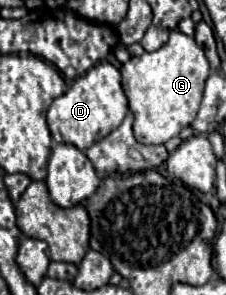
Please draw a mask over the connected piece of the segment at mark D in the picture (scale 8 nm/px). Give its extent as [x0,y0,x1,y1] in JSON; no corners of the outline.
[47,63,127,149]

